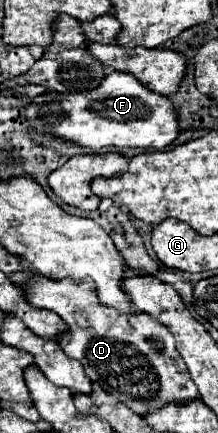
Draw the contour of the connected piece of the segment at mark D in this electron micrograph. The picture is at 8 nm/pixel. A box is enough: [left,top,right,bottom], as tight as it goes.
[25,277,199,417]

